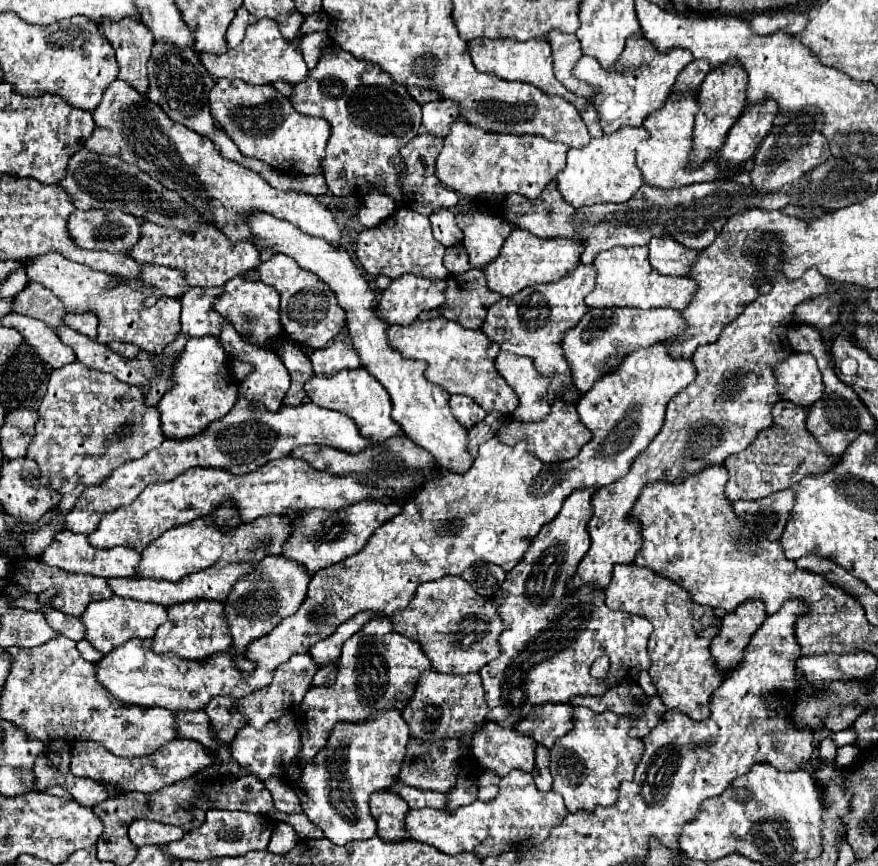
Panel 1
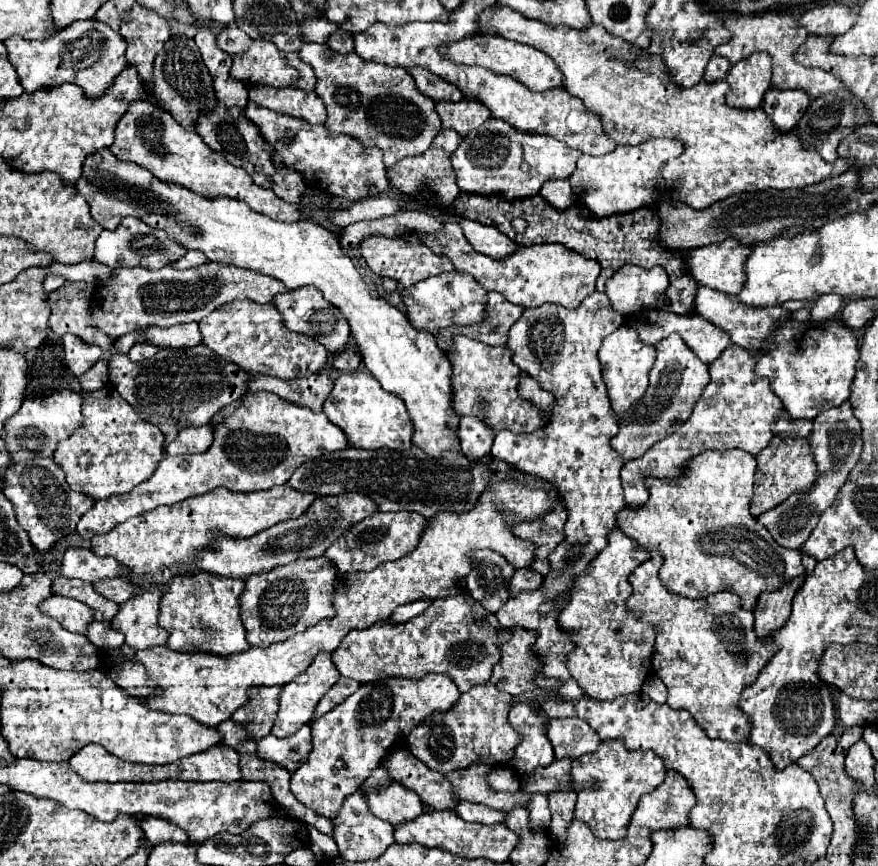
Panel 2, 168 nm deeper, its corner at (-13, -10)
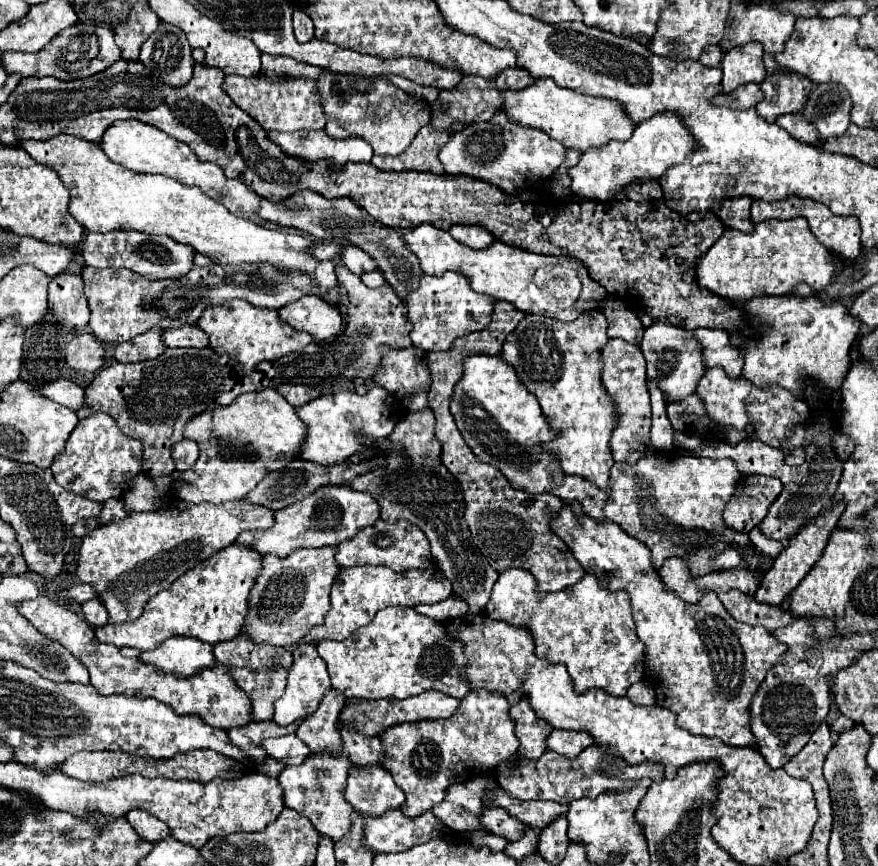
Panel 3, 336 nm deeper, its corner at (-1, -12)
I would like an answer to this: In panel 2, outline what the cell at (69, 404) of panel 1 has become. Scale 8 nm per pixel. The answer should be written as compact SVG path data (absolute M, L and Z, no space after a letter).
M111 383L95 393L83 393L83 399L85 421L67 441L59 443L53 459L65 471L69 487L79 493L93 499L129 493L135 485L155 473L161 461L161 445L165 437L159 427L141 421L131 405L115 393Z

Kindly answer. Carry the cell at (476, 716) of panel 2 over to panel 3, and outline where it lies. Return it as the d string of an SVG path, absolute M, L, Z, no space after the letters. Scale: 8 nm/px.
M469 691L451 719L395 725L381 735L381 741L387 753L385 769L407 797L401 809L407 817L417 817L433 809L433 805L443 801L449 785L495 769L497 763L515 755L519 747L509 717L509 703L503 695L491 695L489 691Z

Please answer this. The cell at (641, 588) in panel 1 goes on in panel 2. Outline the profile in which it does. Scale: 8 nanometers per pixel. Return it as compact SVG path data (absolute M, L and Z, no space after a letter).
M647 549L647 553L649 561L641 563L629 575L633 597L627 599L627 607L641 611L643 621L649 621L657 627L657 641L653 649L653 671L661 681L665 681L669 689L667 705L671 705L671 709L687 709L711 739L747 743L751 733L751 719L739 709L739 697L745 687L755 683L757 675L769 663L771 655L779 651L779 647L773 641L773 635L765 639L759 639L755 635L753 611L743 609L735 593L721 591L697 601L671 593L667 587L663 587L659 579L659 567L663 565L663 555L655 549Z

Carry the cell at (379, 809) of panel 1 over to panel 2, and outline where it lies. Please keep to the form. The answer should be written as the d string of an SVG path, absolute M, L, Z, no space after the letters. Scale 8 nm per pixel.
M395 781L385 787L365 789L363 797L365 797L371 813L391 825L413 821L415 817L419 817L423 813L423 803L421 803L419 795L411 793L411 789L407 789Z

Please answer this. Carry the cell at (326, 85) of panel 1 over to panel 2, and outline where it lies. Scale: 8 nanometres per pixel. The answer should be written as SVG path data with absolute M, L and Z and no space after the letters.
M303 41L303 49L299 51L299 57L303 61L309 61L317 75L317 85L315 93L323 99L327 107L327 121L325 127L333 133L343 133L349 137L359 139L367 147L379 147L385 153L385 165L391 167L397 161L409 157L409 155L421 155L429 149L431 141L435 139L435 133L439 131L439 115L435 111L435 101L425 97L417 87L413 77L401 69L401 67L389 67L381 63L371 63L363 61L359 55L349 53L331 53L327 45L317 45L317 43L307 43Z

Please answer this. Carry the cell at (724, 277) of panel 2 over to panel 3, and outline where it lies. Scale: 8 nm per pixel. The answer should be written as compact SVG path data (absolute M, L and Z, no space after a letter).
M803 217L763 221L755 225L751 233L727 229L713 247L699 257L695 271L699 287L731 301L749 301L757 295L787 295L801 281L821 291L833 281L833 275L831 253L815 239Z

